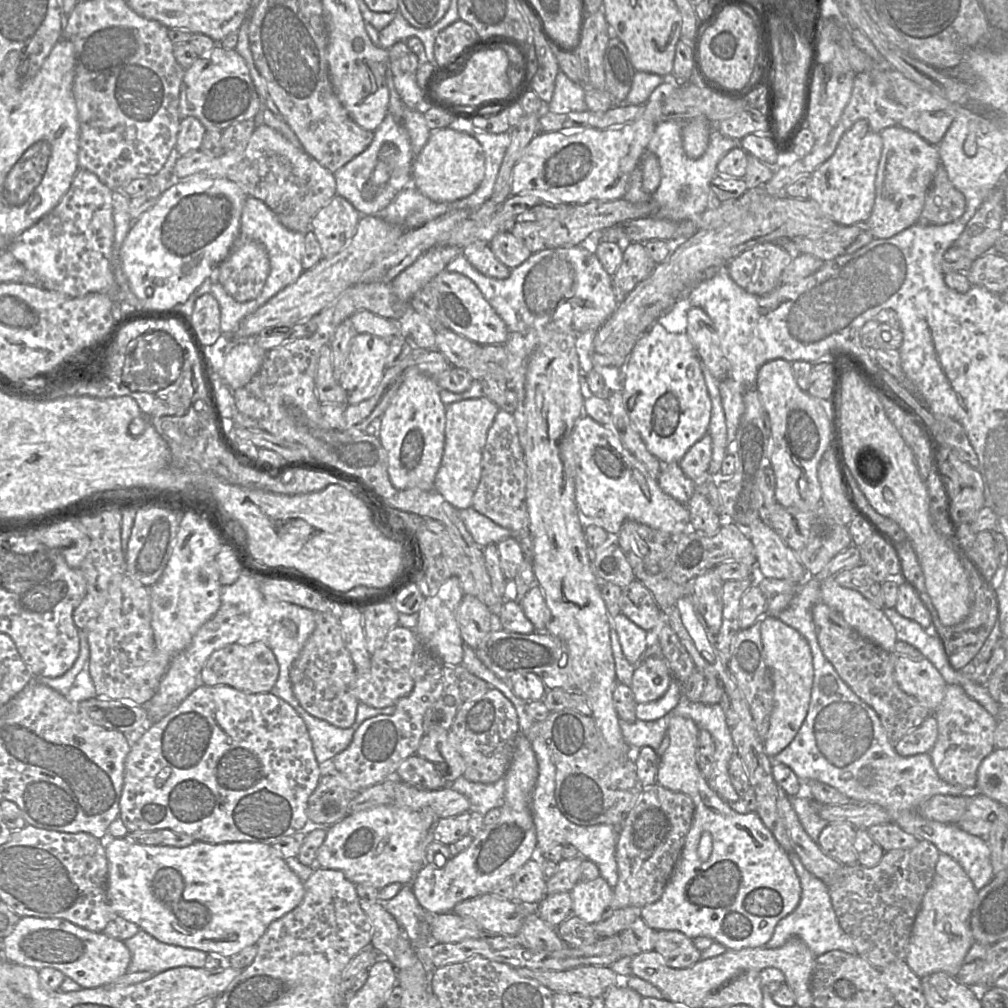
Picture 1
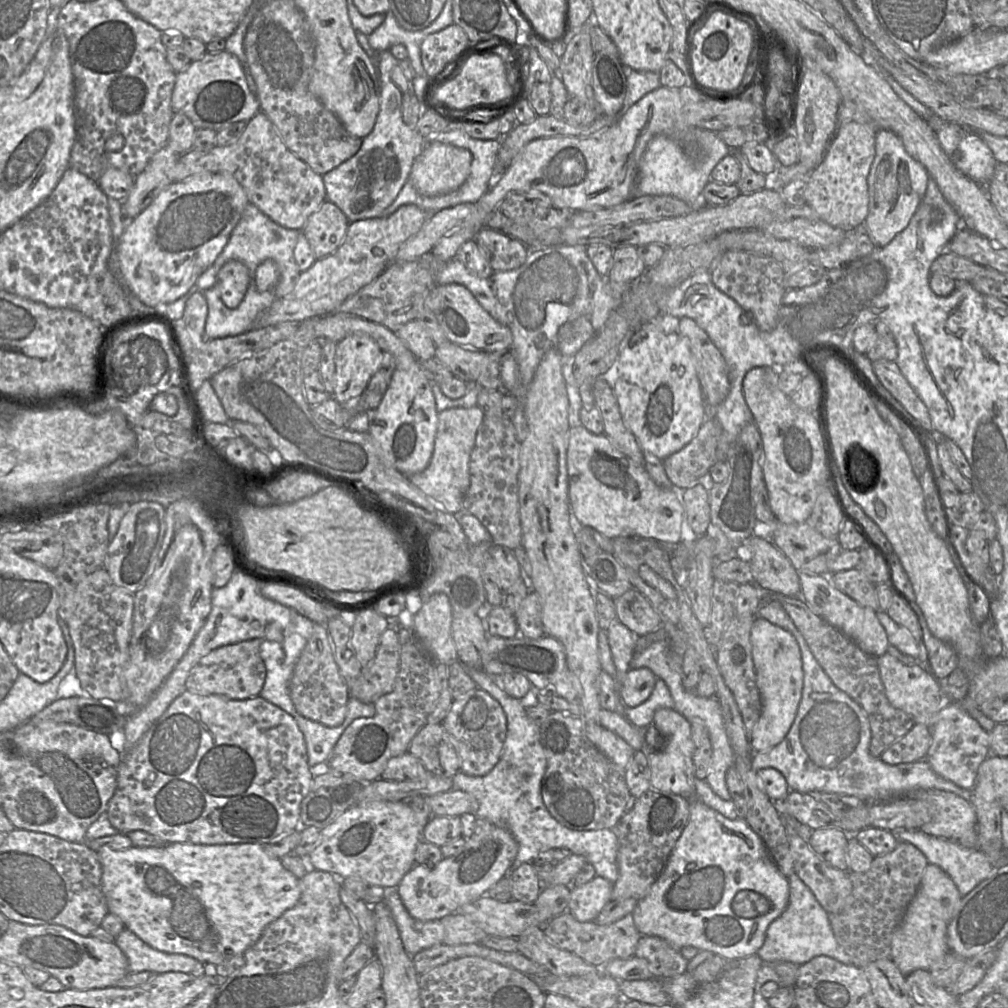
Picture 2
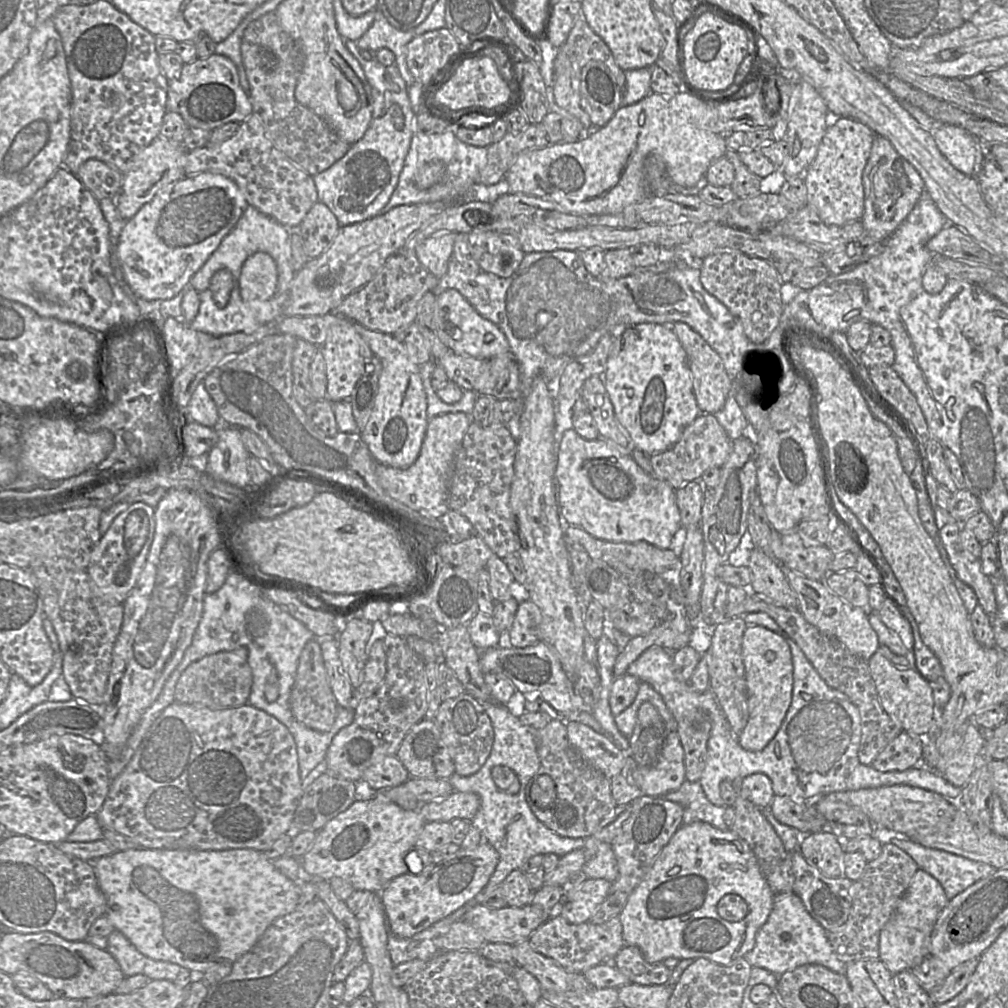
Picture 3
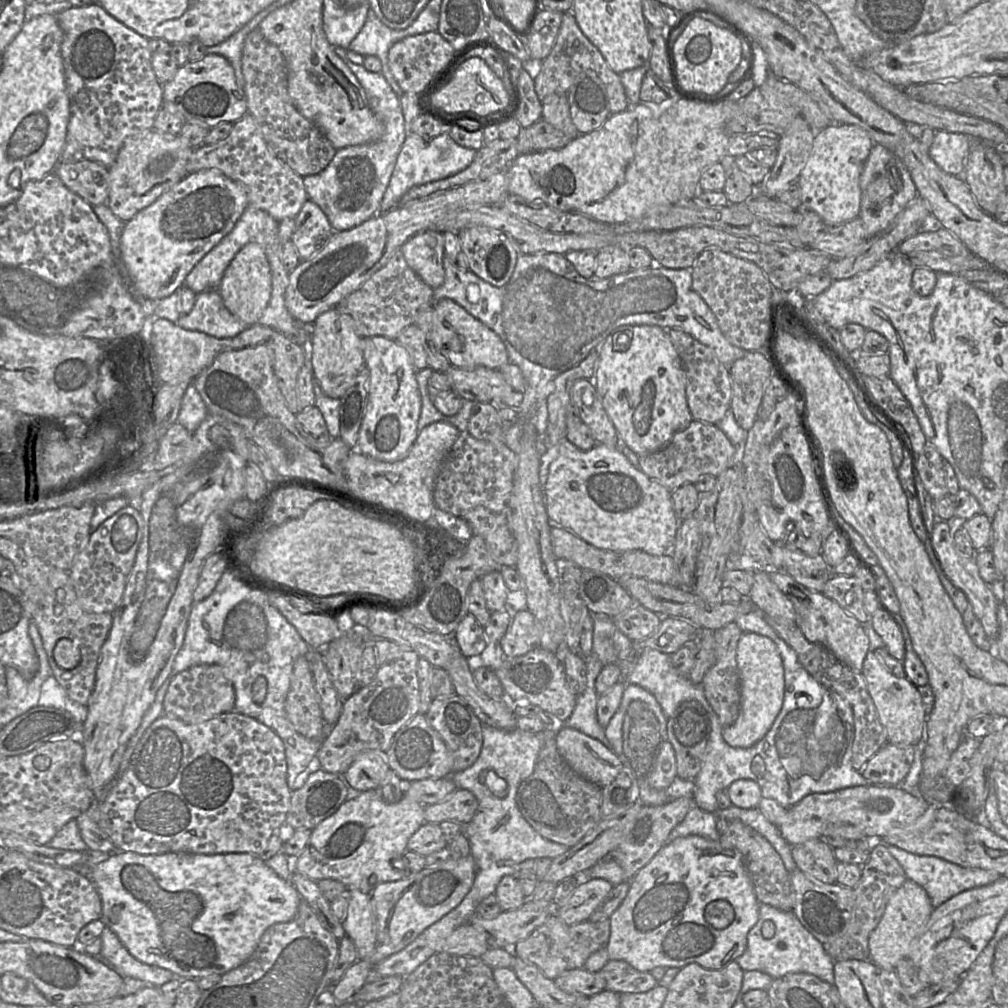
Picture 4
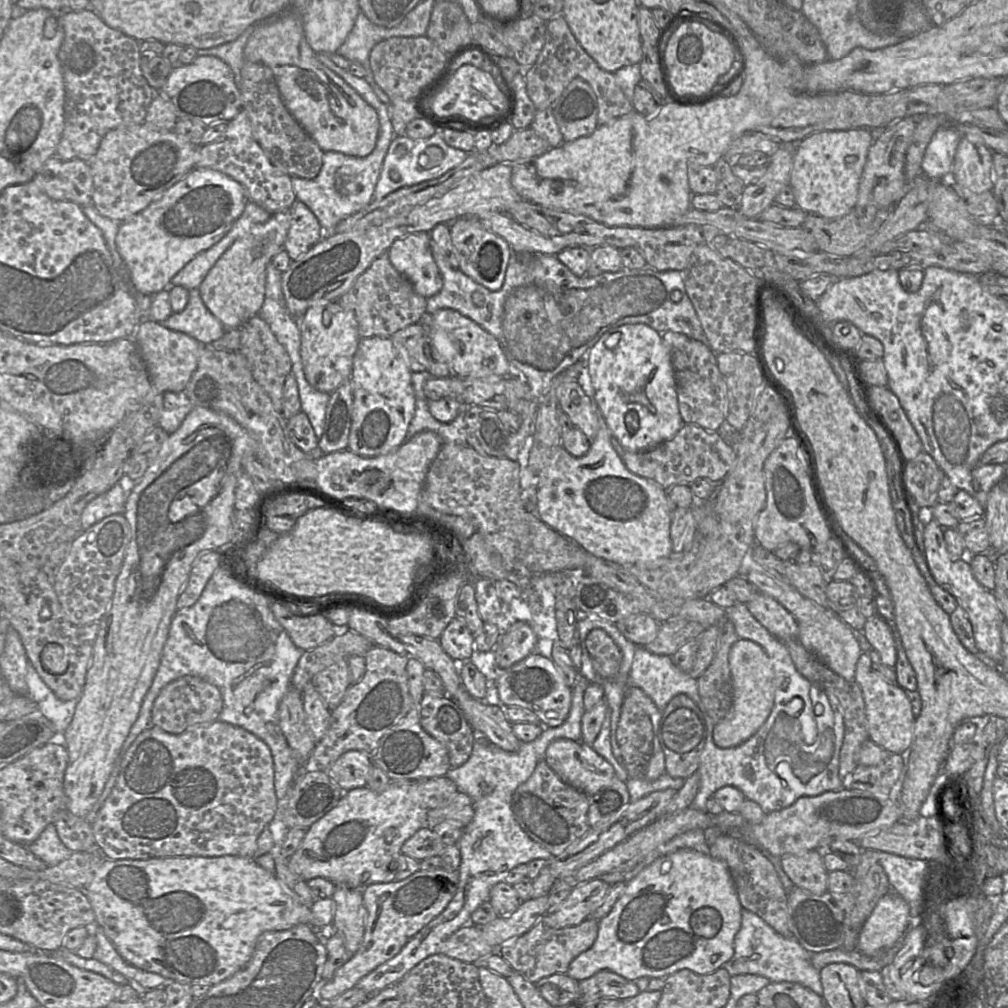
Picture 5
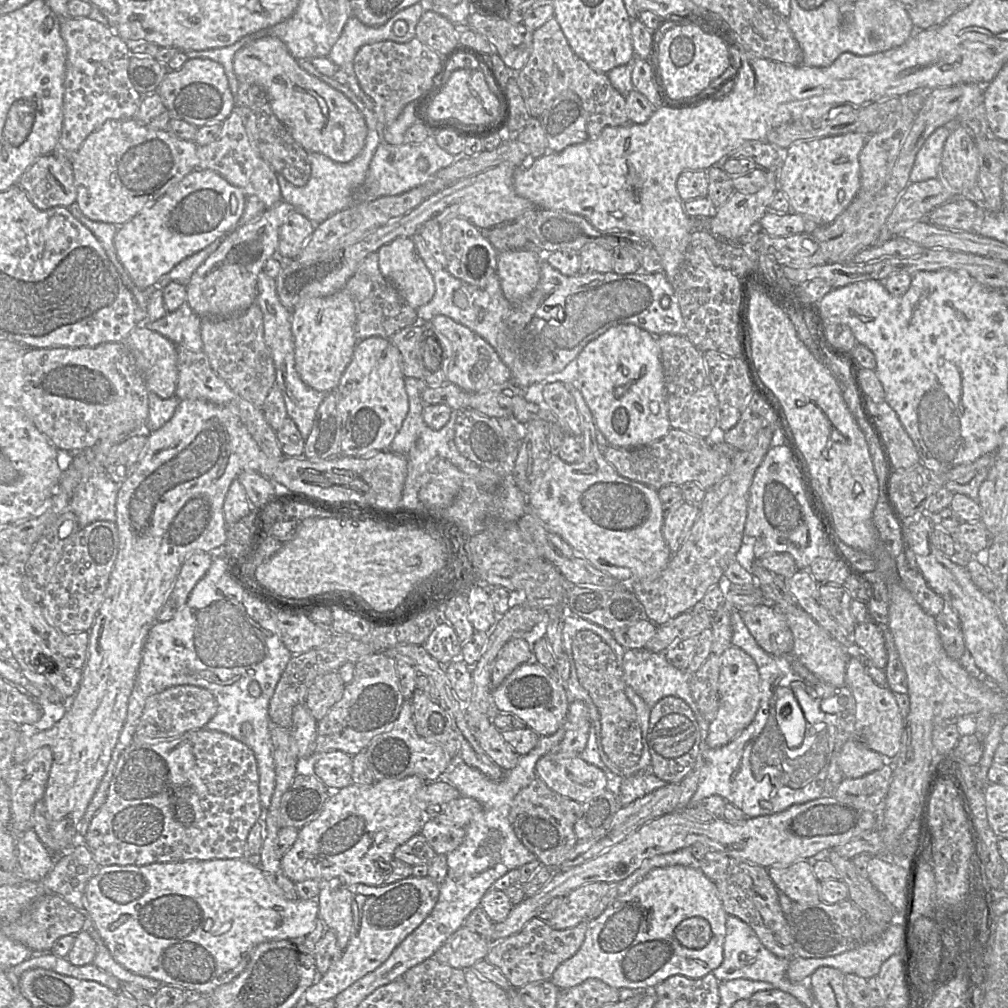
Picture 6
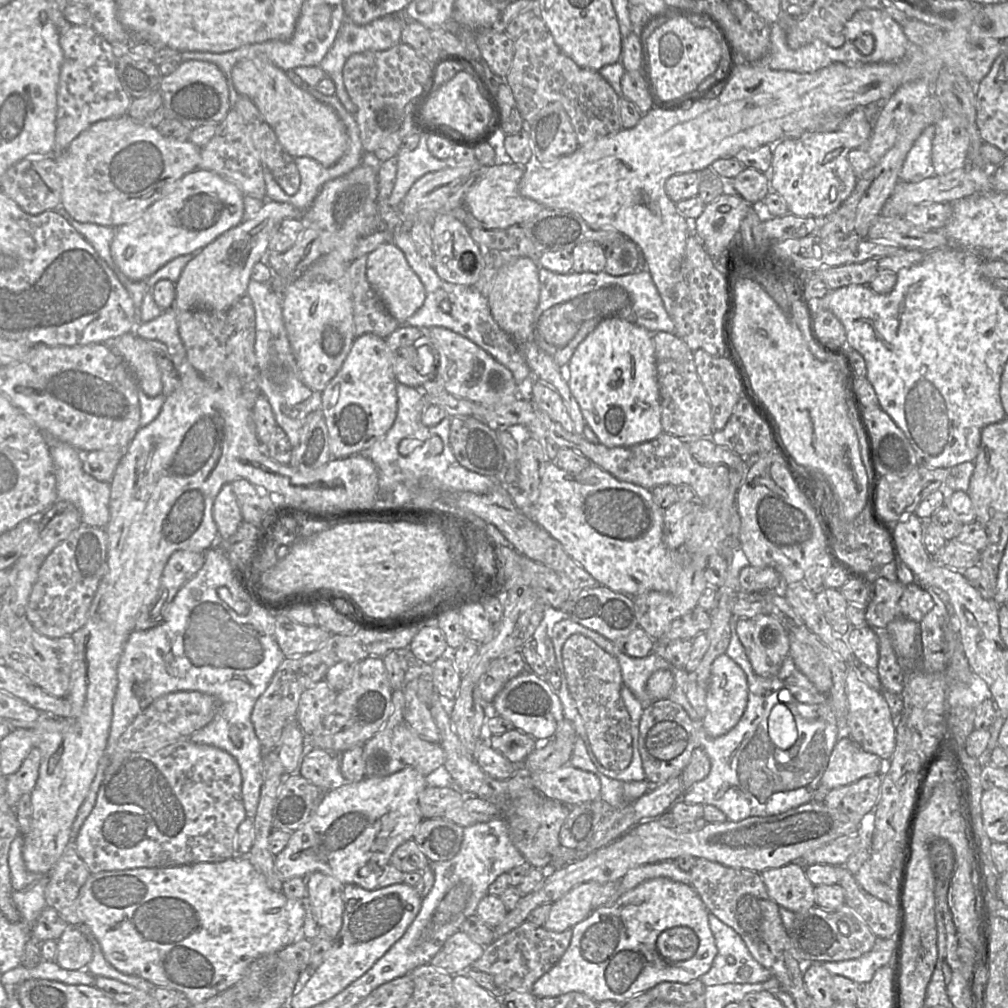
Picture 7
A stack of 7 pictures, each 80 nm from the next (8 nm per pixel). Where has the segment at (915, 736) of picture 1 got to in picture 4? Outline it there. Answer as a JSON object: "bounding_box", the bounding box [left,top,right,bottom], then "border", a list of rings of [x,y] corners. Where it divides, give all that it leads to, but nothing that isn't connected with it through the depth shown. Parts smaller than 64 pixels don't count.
{"bounding_box":[860,743,916,785],"border":[[[886,743],[860,771],[872,785],[902,785],[914,762],[916,745]]]}

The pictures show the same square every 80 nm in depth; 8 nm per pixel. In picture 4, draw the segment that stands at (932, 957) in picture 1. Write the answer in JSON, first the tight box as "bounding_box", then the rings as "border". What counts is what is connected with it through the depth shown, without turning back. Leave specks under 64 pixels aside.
{"bounding_box":[869,879,934,971],"border":[[[907,879],[890,898],[880,922],[869,936],[870,960],[879,969],[894,971],[898,963],[909,955],[913,940],[923,934],[933,910],[934,907],[926,890]]]}

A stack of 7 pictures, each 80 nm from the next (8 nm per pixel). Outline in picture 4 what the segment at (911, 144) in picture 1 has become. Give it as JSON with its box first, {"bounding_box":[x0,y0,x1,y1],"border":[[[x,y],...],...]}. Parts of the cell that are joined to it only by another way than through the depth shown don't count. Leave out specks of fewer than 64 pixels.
{"bounding_box":[859,143,916,237],"border":[[[874,143],[864,169],[860,175],[861,204],[859,218],[868,237],[885,230],[894,218],[916,197],[916,186],[904,163],[893,152],[881,144]]]}

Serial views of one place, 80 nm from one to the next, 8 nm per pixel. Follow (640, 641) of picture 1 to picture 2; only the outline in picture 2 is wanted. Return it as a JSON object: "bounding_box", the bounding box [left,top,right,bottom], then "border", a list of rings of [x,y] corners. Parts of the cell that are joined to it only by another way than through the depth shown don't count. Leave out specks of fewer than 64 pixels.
{"bounding_box":[607,617,640,683],"border":[[[616,617],[610,628],[607,629],[607,637],[617,670],[614,679],[620,683],[625,674],[631,670],[629,667],[630,661],[635,654],[635,647],[640,636],[627,628]]]}

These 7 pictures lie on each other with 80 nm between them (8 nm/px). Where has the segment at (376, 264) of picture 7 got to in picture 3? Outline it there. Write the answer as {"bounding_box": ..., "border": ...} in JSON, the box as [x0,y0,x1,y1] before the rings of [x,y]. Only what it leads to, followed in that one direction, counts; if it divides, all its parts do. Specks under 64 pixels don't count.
{"bounding_box":[414,232,458,279],"border":[[[436,232],[414,248],[419,262],[439,279],[447,272],[448,262],[452,258],[453,246],[458,234]]]}

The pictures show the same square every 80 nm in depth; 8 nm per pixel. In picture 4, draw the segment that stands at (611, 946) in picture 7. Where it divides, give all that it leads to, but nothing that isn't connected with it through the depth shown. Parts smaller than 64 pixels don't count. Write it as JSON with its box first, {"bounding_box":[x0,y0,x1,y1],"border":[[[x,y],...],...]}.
{"bounding_box":[583,835,760,972],"border":[[[698,835],[679,837],[666,843],[629,881],[626,897],[609,917],[607,944],[590,955],[583,968],[598,972],[610,960],[624,960],[642,972],[660,966],[683,968],[689,963],[717,970],[744,953],[747,935],[759,919],[759,910],[760,903],[738,850],[724,849],[718,840]]]}

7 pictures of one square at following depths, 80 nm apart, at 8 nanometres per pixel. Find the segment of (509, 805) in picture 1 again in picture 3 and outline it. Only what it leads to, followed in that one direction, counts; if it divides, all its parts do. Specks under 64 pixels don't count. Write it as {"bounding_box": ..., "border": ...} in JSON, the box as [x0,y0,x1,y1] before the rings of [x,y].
{"bounding_box":[380,842,498,938],"border":[[[481,842],[473,849],[460,849],[450,859],[430,864],[418,874],[408,872],[395,877],[380,892],[389,932],[402,938],[409,938],[447,917],[471,901],[486,886],[498,862],[497,850],[491,844]]]}

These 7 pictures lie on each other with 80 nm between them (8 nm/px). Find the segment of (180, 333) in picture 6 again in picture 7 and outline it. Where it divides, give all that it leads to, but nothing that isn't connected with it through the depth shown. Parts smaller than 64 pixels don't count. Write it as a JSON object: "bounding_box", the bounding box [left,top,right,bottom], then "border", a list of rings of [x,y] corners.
{"bounding_box":[133,309,185,364],"border":[[[173,309],[163,310],[156,319],[137,324],[133,332],[146,340],[164,344],[172,364],[180,362],[185,347],[179,336],[176,312]]]}

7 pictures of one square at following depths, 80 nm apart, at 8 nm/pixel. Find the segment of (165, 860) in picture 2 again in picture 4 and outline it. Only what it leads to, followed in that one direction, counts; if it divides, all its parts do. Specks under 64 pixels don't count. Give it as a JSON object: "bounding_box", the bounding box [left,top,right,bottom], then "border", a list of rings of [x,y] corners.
{"bounding_box":[91,852,300,980],"border":[[[115,852],[107,860],[98,863],[91,872],[91,880],[102,904],[101,920],[112,930],[127,950],[139,961],[171,971],[177,979],[199,980],[212,974],[224,975],[247,961],[264,932],[276,923],[292,920],[298,911],[300,897],[289,880],[280,878],[258,855],[248,853],[193,854],[163,853],[142,855],[134,852]]]}

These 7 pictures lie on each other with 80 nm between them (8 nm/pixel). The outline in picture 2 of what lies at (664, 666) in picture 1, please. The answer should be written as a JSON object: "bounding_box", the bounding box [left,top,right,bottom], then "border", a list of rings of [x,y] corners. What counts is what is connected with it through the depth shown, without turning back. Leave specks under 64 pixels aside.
{"bounding_box":[620,668,658,708],"border":[[[649,668],[629,670],[620,682],[620,695],[627,708],[645,702],[652,694],[658,678]]]}

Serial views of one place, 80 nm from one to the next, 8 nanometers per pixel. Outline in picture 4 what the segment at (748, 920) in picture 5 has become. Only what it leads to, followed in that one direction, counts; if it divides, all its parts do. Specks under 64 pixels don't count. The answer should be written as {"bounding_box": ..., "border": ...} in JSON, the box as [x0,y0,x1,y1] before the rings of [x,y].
{"bounding_box":[736,904,835,984],"border":[[[760,904],[759,919],[747,935],[747,947],[736,959],[744,971],[758,970],[777,979],[789,973],[804,972],[833,984],[835,961],[824,944],[815,938],[798,920],[793,911],[782,911]]]}

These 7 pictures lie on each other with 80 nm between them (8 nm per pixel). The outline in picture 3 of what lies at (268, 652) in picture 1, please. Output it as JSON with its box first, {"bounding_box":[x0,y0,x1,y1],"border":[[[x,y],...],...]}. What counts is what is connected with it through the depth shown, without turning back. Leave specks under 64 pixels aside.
{"bounding_box":[174,649,252,710],"border":[[[247,649],[221,651],[193,662],[184,670],[175,686],[174,701],[211,710],[234,708],[248,702],[252,684]]]}

